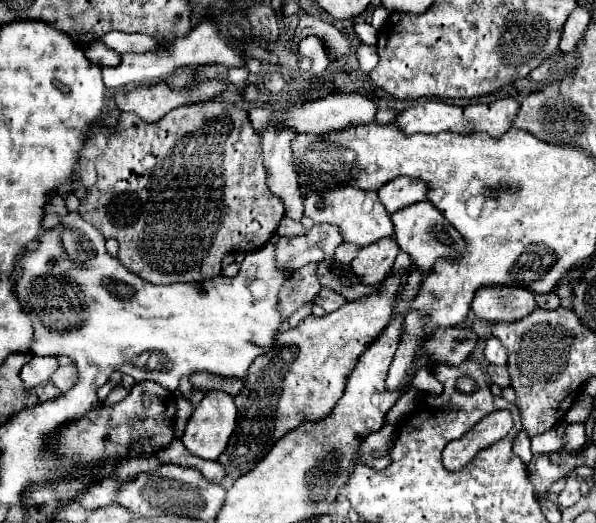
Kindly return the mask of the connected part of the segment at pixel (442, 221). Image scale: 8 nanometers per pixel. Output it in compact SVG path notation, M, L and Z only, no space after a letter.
M430 202L410 204L410 206L394 212L392 222L394 222L394 238L396 238L398 246L406 254L410 254L412 262L418 264L418 268L422 272L432 272L438 258L456 260L462 252L466 252L466 242L462 240L462 236Z

